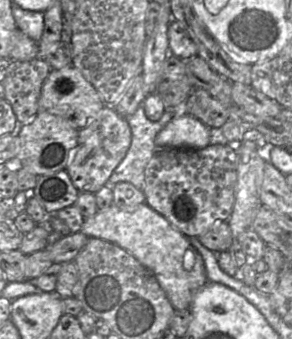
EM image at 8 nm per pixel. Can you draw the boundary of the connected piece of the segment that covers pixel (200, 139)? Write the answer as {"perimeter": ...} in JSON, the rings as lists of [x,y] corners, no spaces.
{"perimeter":[[[185,114],[174,117],[156,135],[157,148],[203,149],[210,145],[211,128]]]}

